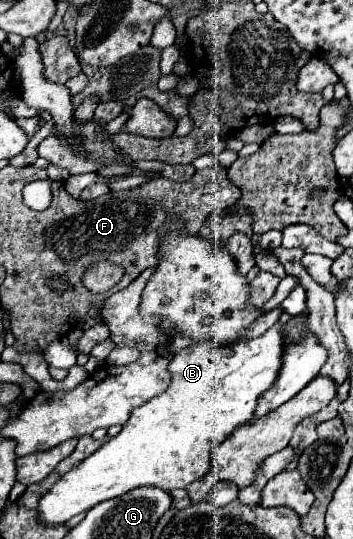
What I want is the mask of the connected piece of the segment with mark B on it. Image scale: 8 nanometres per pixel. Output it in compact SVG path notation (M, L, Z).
M273 325L265 335L241 339L233 345L221 347L211 341L181 349L169 363L169 387L133 409L119 435L111 437L41 497L39 517L43 523L67 523L97 503L117 499L137 487L175 489L201 479L211 469L211 451L237 425L253 417L257 399L273 385L283 355L281 335L281 327Z

